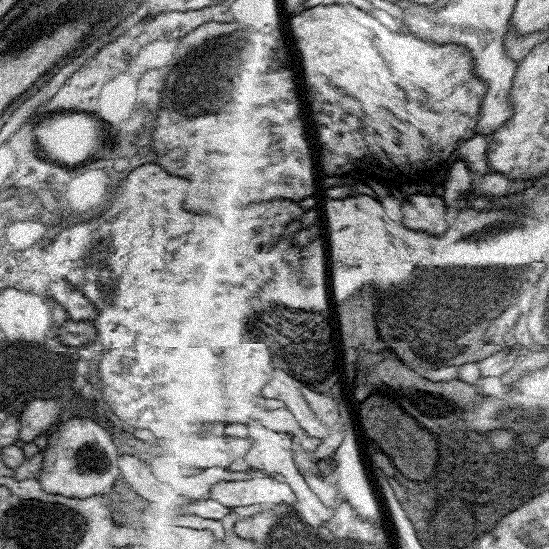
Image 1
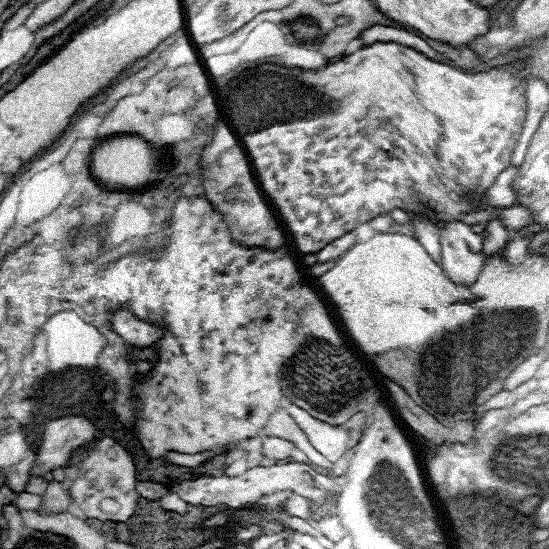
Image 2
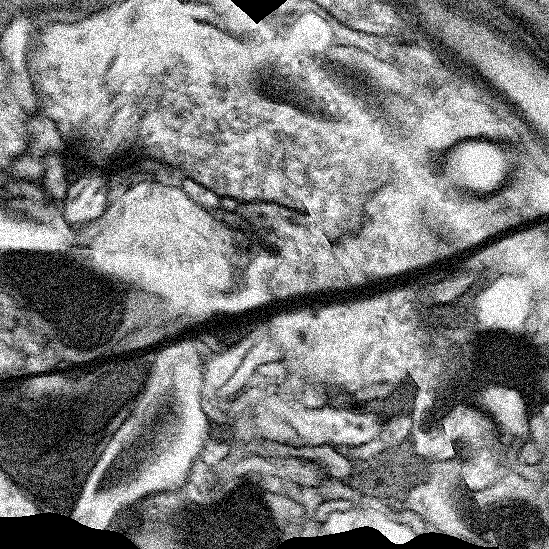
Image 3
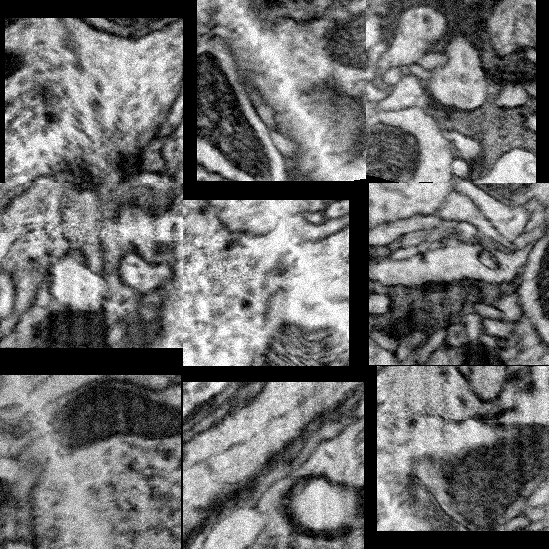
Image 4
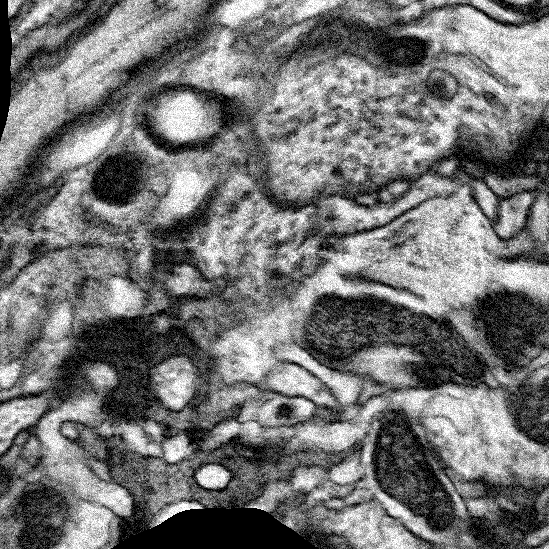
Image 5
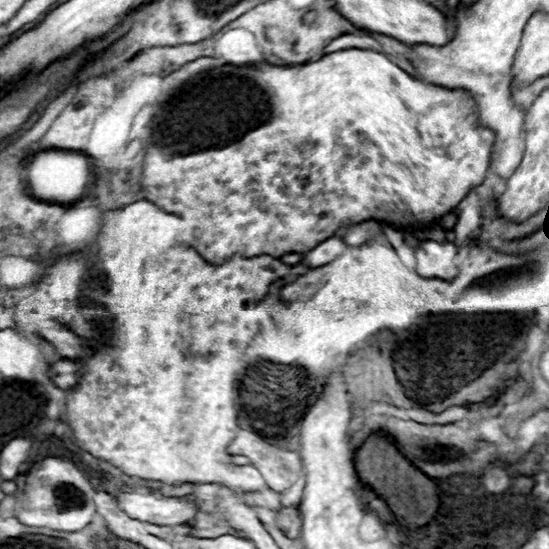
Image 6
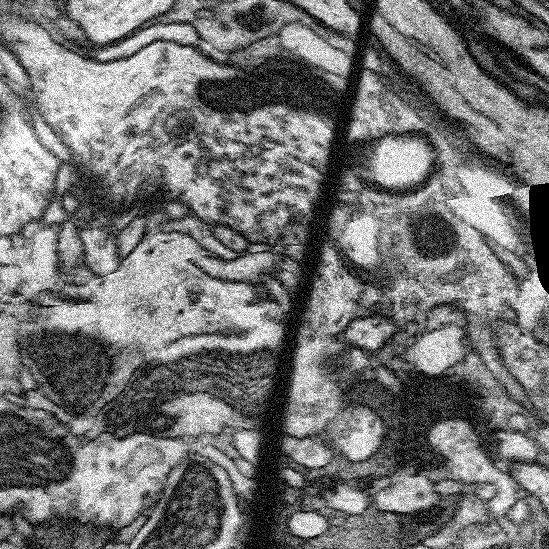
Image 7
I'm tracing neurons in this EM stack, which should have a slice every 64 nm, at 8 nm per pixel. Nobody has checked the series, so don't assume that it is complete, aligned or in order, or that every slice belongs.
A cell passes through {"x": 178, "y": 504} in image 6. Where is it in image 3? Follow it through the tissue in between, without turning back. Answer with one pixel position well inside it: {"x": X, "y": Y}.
{"x": 327, "y": 425}

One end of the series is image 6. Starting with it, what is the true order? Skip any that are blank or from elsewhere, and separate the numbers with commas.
6, 1, 3, 2, 4, 7, 5

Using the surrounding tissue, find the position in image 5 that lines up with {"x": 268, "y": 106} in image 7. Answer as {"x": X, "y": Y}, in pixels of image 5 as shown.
{"x": 355, "y": 61}

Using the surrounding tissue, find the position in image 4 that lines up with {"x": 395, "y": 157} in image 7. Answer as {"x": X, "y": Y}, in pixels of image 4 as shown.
{"x": 334, "y": 503}

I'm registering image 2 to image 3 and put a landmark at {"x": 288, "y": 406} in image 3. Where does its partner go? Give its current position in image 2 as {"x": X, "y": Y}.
{"x": 262, "y": 477}

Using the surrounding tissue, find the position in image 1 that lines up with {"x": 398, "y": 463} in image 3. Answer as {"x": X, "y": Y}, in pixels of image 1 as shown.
{"x": 133, "y": 501}

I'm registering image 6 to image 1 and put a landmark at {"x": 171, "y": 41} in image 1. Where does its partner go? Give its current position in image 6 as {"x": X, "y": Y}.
{"x": 164, "y": 77}

